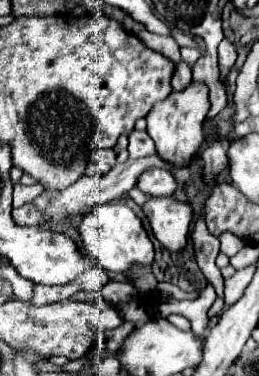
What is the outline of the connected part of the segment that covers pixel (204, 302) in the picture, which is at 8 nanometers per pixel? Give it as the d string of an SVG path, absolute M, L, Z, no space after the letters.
M207 283L207 287L201 289L199 299L195 299L195 301L169 301L169 299L165 299L153 307L153 315L161 317L161 315L179 313L191 321L193 333L197 333L199 337L205 337L207 321L209 321L207 313L216 298L215 287L211 283Z

